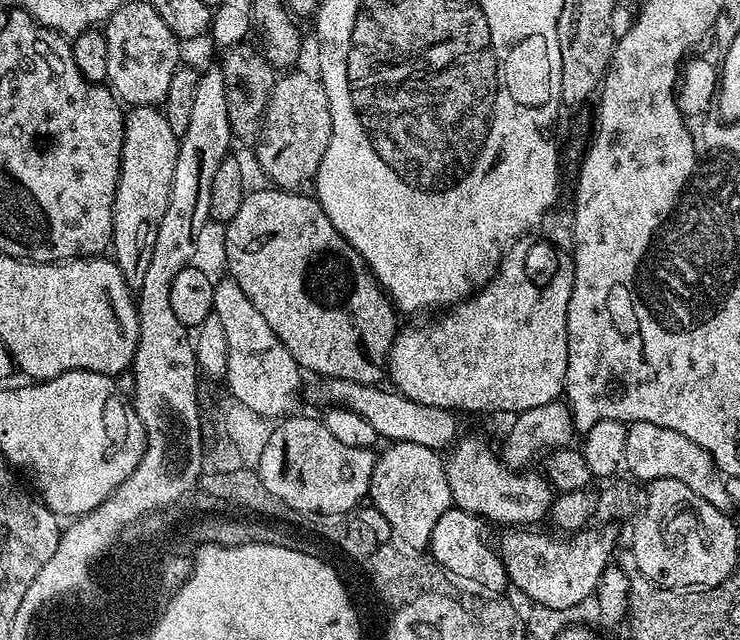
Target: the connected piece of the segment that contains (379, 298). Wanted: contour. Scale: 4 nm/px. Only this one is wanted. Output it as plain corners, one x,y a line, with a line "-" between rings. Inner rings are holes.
275,186
267,187
260,188
257,192
249,191
245,195
238,214
234,214
234,218
230,218
230,222
223,229
224,260
228,263
227,275
236,280
238,286
242,286
246,298
250,298
250,302
254,302
254,307
262,313
262,318
266,318
270,330
274,330
274,334
278,334
282,346
286,346
286,350
290,350
290,354
299,362
301,369
308,371
309,368
310,371
317,372
318,375
324,376
323,378
328,380
349,380
355,384
379,385
383,381
380,379
385,379
388,355
396,340
397,309
389,300
387,292
376,281
376,275
368,269
368,263
364,261
362,254
358,254
358,250
354,250
354,246
350,246
350,242
346,242
346,238
342,238
342,234
338,234
338,230
334,230
334,222
330,222
330,218
326,218
326,210
322,210
319,200
311,195
308,195
309,197
299,196
301,193
296,190
285,190

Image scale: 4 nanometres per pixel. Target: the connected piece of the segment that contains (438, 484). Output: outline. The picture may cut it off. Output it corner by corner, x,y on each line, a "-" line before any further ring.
392,442
376,457
374,474
370,478
368,496
371,507
377,508
390,522
392,540
409,553
423,553
434,534
438,518
453,507
448,481
448,469
437,449
418,446
418,442

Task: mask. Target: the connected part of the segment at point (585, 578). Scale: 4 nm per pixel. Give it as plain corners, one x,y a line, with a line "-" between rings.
504,530
498,543
498,551
506,566
508,583
521,592
535,605
552,609
566,610
584,604
600,584
603,572
610,566
608,560
612,556
612,540
600,532
591,530
577,531
571,534
555,534
547,536
540,530

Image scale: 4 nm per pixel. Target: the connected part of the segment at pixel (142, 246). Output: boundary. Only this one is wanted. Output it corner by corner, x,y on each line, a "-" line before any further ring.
136,106
125,115
120,177
112,211
110,252
118,270
122,270
122,278
126,278
129,288
133,290
142,286
146,269
150,267
150,258
154,255
154,238
158,238
158,226
162,226
162,214
166,214
166,206
170,202
170,186
174,186
174,165
178,162
179,149
180,137
170,130
170,122
166,122
159,107

